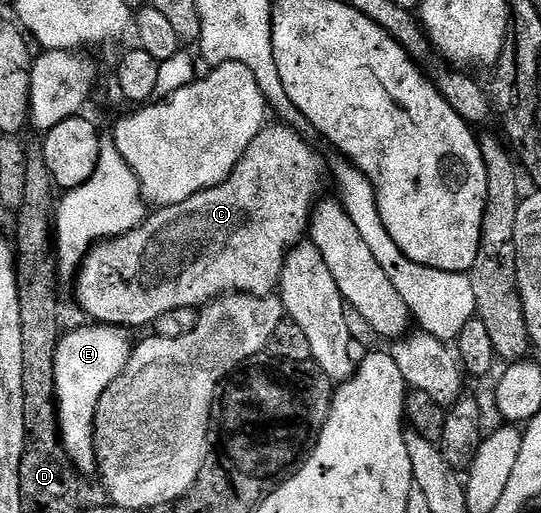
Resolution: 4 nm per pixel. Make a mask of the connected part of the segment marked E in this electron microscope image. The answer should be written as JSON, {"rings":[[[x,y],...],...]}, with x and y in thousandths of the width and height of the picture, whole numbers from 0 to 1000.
{"rings":[[[159,634],[113,655],[100,698],[104,719],[102,780],[107,789],[107,844],[115,873],[137,906],[139,918],[172,920],[174,901],[174,813],[185,774],[222,735],[240,700],[244,667],[231,643],[201,634]]]}

